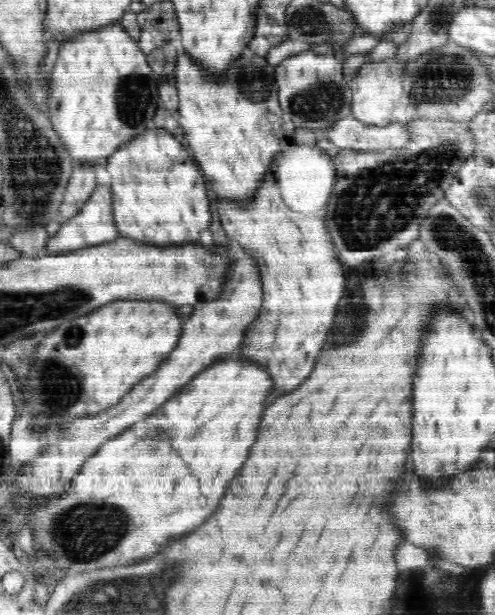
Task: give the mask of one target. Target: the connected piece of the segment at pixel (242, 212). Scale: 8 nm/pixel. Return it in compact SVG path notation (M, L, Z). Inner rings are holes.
M296 142L278 154L266 170L263 184L255 191L253 202L239 206L239 203L227 204L227 199L218 200L219 220L226 236L235 243L237 250L248 250L258 262L263 291L262 308L257 320L253 320L253 324L247 328L247 334L243 336L243 348L239 348L235 354L243 354L269 370L275 382L275 388L269 396L295 390L313 372L315 360L325 344L345 290L343 262L336 254L335 243L331 242L325 221L327 202L336 184L332 158L317 144L311 147Z

